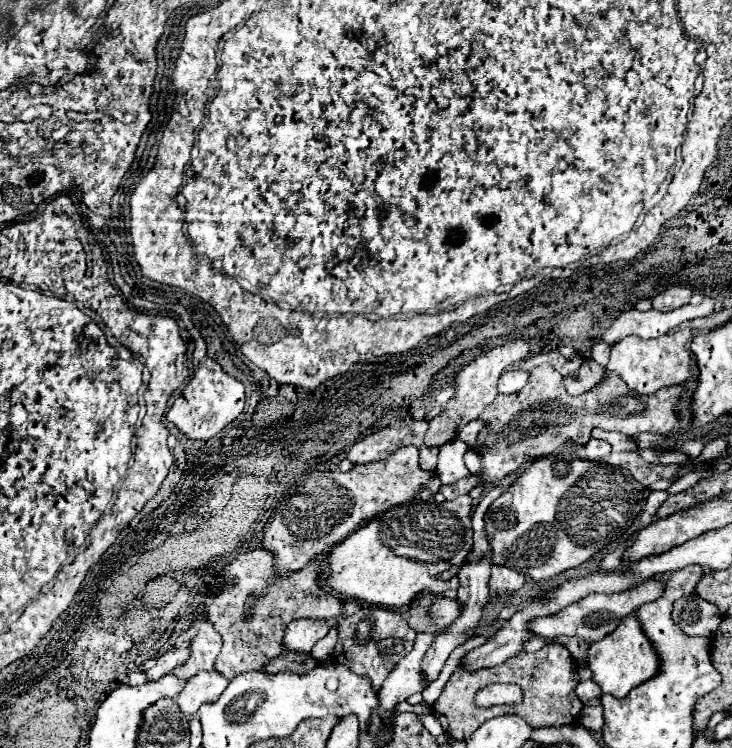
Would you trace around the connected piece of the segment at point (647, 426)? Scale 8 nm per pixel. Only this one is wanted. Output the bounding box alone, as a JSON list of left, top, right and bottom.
[480,365,682,483]

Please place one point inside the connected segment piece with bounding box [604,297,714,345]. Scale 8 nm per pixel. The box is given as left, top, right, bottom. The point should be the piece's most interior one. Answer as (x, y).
(651, 324)

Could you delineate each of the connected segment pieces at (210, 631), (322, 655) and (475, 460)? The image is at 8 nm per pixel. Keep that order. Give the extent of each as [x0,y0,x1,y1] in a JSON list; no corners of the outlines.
[[174,621,220,679],[310,629,336,663],[464,451,482,475]]

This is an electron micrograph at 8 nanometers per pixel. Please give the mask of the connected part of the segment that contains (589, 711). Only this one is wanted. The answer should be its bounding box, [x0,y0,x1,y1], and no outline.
[580,707,603,731]

